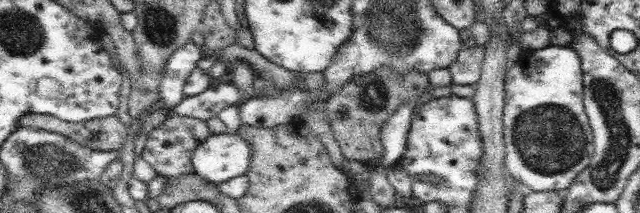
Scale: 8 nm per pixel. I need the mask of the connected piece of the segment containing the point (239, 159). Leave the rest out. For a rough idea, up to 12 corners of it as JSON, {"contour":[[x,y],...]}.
{"contour":[[211,133],[193,150],[194,172],[221,184],[246,174],[251,145]]}

